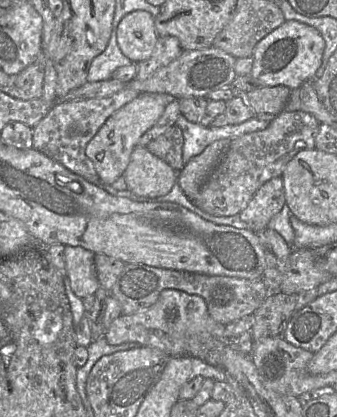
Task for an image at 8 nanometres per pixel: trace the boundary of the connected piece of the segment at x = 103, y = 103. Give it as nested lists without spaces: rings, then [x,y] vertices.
[[[125,87],[113,95],[103,98],[74,102],[57,101],[48,114],[32,128],[33,148],[88,182],[101,184],[93,162],[85,153],[86,146],[113,113],[139,95],[140,93],[137,90]]]

